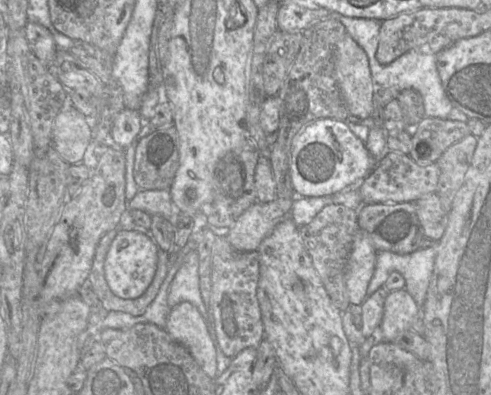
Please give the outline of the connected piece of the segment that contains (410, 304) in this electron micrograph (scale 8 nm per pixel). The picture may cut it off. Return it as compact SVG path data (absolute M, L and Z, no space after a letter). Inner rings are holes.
M405 289L390 291L384 303L383 318L377 333L378 340L394 343L411 329L419 317L421 307Z

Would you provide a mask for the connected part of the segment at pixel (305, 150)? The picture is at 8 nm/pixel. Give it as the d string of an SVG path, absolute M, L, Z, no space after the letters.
M318 119L293 139L289 171L297 197L333 196L357 180L364 180L377 165L363 143L343 121Z

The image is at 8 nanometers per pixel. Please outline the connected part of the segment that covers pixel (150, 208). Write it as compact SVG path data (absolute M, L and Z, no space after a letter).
M139 190L137 195L127 202L127 210L141 210L151 216L162 216L174 226L179 213L171 201L169 190Z

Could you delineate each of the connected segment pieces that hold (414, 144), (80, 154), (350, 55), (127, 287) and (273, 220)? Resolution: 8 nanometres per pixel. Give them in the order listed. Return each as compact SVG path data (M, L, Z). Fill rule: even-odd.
M424 117L411 135L409 157L419 166L428 166L451 145L470 134L467 123Z
M64 107L53 122L51 146L69 165L82 164L85 151L93 141L93 128L93 121L87 119L73 107Z
M345 33L335 46L334 74L349 114L360 119L370 117L373 111L373 81L369 69L368 58L364 50L349 34Z
M120 231L117 234L104 263L105 278L114 295L122 299L136 299L147 291L156 274L158 249L154 239L140 232Z
M279 197L266 203L257 201L239 216L229 230L221 230L221 233L236 250L257 251L273 228L289 216L293 202Z

